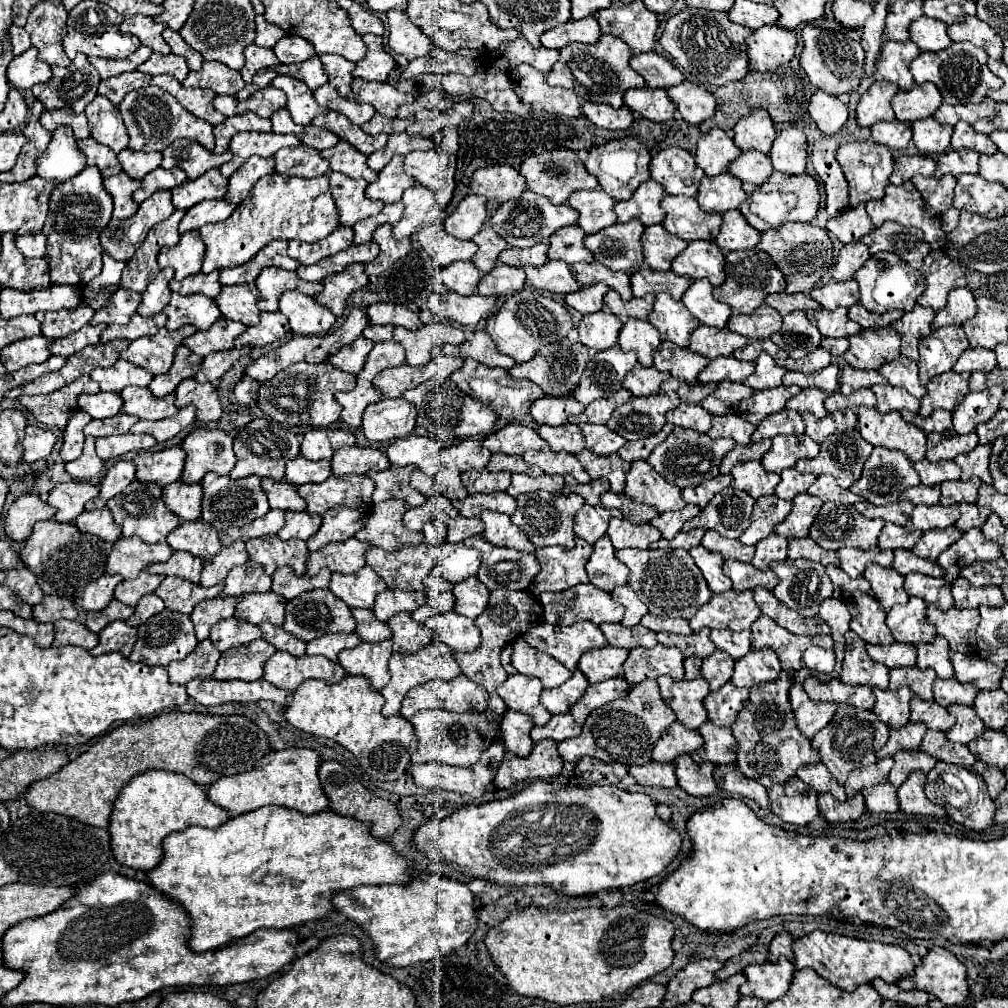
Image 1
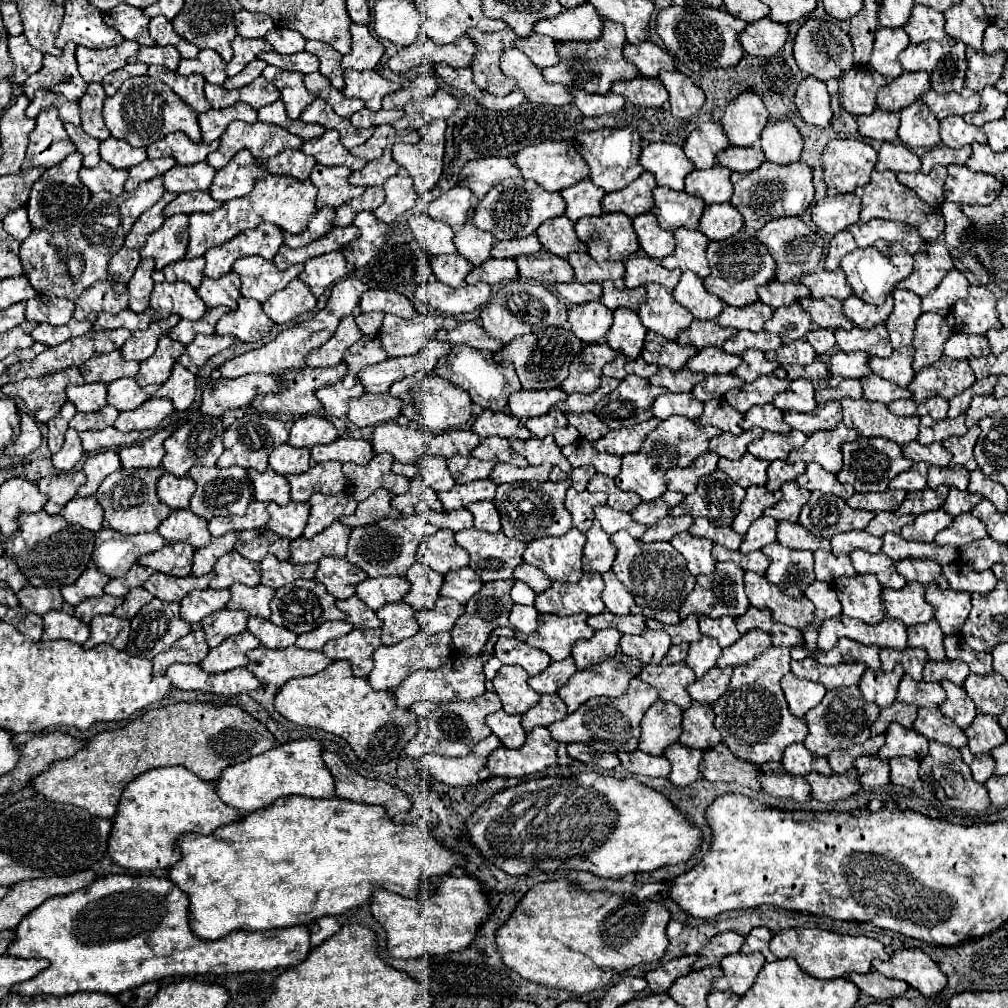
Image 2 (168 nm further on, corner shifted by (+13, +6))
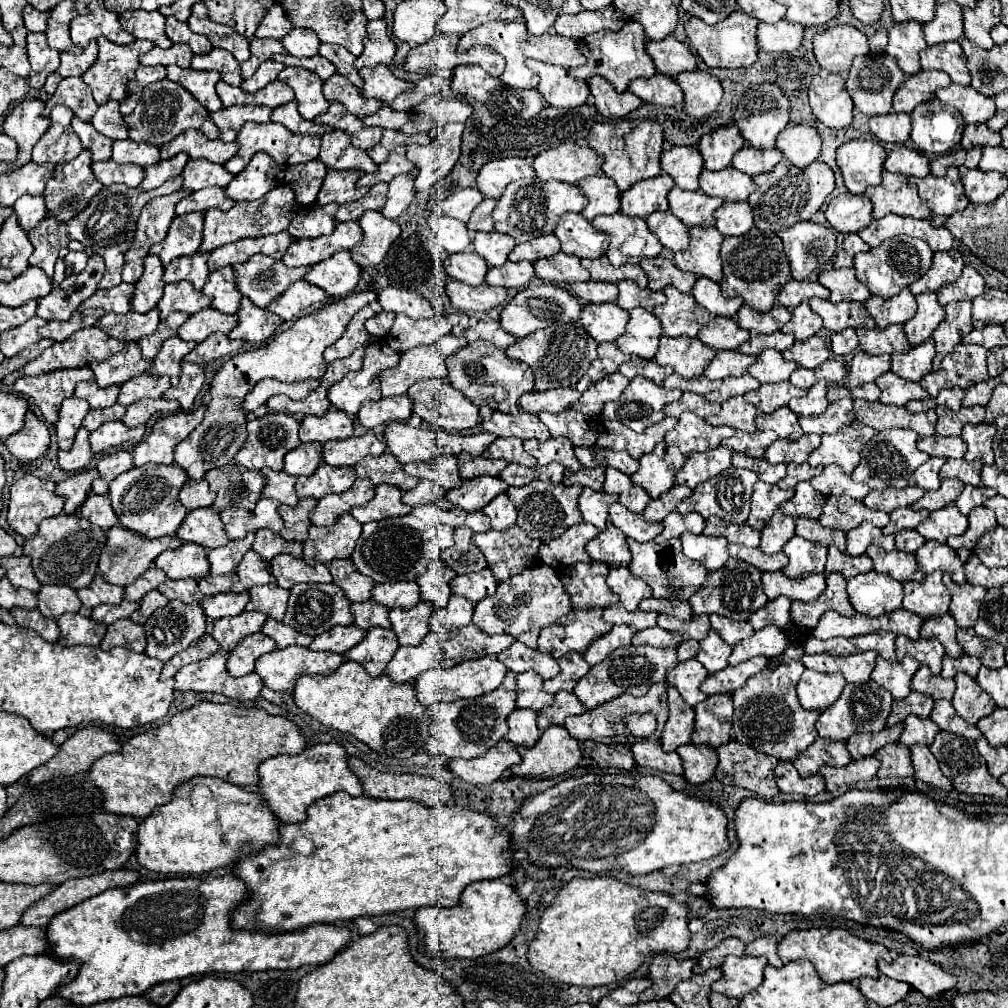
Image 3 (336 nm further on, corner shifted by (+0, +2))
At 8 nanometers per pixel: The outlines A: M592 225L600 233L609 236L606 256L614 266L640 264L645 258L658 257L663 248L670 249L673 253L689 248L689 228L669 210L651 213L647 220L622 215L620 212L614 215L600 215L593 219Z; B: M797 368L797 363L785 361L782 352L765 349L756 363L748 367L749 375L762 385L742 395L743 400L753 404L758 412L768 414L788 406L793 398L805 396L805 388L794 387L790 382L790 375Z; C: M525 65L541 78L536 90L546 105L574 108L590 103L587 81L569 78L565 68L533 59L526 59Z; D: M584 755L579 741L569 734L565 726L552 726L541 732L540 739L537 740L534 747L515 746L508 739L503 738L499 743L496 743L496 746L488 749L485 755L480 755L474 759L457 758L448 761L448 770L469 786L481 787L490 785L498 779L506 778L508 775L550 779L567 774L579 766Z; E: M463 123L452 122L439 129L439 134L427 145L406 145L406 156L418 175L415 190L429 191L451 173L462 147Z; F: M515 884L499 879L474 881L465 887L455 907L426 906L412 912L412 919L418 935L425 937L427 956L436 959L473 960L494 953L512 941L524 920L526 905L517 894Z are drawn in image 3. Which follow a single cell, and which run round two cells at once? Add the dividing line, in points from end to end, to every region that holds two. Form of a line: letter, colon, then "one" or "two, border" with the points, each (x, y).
A: two, border (646, 220), (647, 227), (664, 247)
B: two, border (789, 381), (784, 380), (762, 384)
C: one
D: two, border (516, 746), (515, 750), (521, 760), (509, 770), (509, 774)
E: one
F: one

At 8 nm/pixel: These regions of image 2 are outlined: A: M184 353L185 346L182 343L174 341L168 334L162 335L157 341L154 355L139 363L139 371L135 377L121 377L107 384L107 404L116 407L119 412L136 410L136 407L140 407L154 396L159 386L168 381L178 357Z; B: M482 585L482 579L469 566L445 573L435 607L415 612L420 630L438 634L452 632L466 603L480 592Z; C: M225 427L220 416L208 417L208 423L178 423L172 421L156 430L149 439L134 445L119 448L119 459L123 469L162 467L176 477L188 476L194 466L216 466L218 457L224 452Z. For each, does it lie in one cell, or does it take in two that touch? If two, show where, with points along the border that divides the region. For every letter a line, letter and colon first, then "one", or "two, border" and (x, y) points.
A: two, border (135, 377), (135, 380), (142, 386), (150, 383), (155, 383), (158, 386)
B: two, border (439, 596), (451, 597), (464, 606)
C: two, border (178, 423), (162, 443), (164, 454), (161, 458), (161, 466)

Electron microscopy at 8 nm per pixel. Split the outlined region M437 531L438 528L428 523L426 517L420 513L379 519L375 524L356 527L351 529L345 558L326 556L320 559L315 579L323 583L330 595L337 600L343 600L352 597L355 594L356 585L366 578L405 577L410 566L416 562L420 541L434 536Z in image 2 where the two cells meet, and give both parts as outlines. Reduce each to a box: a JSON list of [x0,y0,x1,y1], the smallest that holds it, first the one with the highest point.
[[345,513,438,578],[315,556,368,600]]

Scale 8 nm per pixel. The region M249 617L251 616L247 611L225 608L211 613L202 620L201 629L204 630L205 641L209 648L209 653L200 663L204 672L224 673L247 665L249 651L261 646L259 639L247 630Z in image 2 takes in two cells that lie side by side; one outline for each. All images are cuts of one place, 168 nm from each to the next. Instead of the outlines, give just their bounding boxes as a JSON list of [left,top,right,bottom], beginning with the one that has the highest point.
[[201,608,251,648],[200,630,260,673]]

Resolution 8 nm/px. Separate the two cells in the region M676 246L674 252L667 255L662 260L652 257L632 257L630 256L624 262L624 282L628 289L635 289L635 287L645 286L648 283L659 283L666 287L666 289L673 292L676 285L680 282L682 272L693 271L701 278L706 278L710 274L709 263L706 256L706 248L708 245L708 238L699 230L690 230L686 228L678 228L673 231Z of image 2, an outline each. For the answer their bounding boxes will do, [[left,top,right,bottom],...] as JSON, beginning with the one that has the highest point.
[[661,228,710,278],[624,257,682,292]]

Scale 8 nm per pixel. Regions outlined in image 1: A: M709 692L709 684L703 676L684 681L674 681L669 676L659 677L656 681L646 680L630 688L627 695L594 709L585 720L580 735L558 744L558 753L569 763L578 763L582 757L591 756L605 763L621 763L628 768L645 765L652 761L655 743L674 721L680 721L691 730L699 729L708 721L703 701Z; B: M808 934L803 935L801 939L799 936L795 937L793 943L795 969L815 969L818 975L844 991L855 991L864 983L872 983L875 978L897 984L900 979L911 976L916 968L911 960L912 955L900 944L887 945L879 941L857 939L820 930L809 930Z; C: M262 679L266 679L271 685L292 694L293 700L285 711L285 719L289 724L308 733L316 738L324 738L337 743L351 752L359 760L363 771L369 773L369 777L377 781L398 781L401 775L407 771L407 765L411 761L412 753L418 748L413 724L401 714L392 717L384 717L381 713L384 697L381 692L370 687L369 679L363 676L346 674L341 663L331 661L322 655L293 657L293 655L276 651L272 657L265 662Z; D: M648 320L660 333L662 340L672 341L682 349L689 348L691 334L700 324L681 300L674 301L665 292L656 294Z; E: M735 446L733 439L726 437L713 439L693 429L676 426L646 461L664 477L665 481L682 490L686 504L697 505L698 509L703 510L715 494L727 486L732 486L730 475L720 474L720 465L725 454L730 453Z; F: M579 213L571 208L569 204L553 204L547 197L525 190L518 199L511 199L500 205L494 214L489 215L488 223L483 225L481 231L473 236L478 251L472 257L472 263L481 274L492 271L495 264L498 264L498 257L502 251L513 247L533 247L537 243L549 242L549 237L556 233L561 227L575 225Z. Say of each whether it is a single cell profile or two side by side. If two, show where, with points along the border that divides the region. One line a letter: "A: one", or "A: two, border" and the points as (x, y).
A: two, border (656, 681), (660, 697), (672, 710), (676, 720)
B: one
C: two, border (346, 674), (342, 679), (334, 683), (329, 683), (321, 678), (307, 678), (292, 694)
D: one
E: two, border (720, 474), (703, 480), (697, 485), (686, 486), (682, 490)
F: two, border (488, 221), (490, 226), (510, 245)

